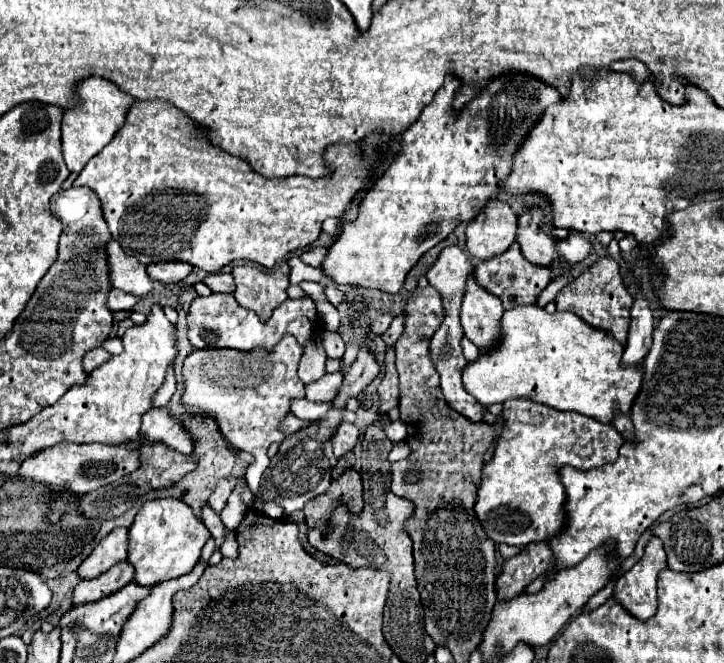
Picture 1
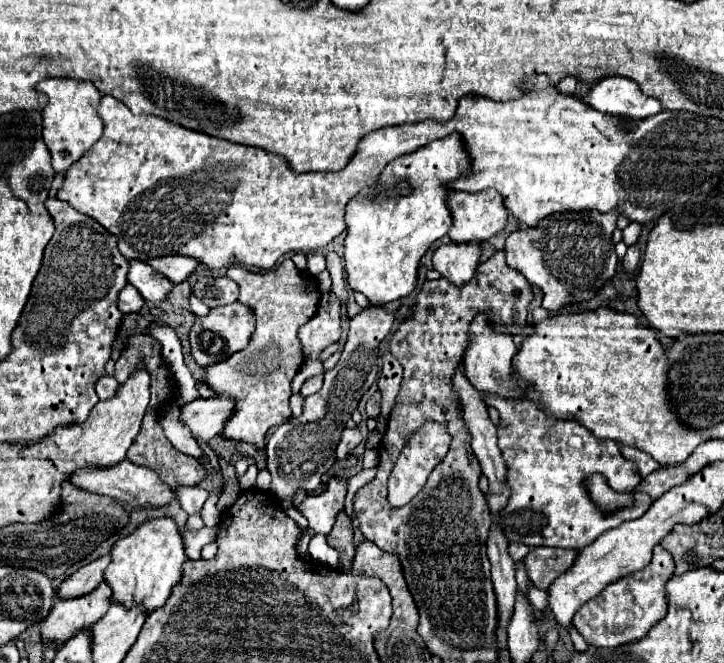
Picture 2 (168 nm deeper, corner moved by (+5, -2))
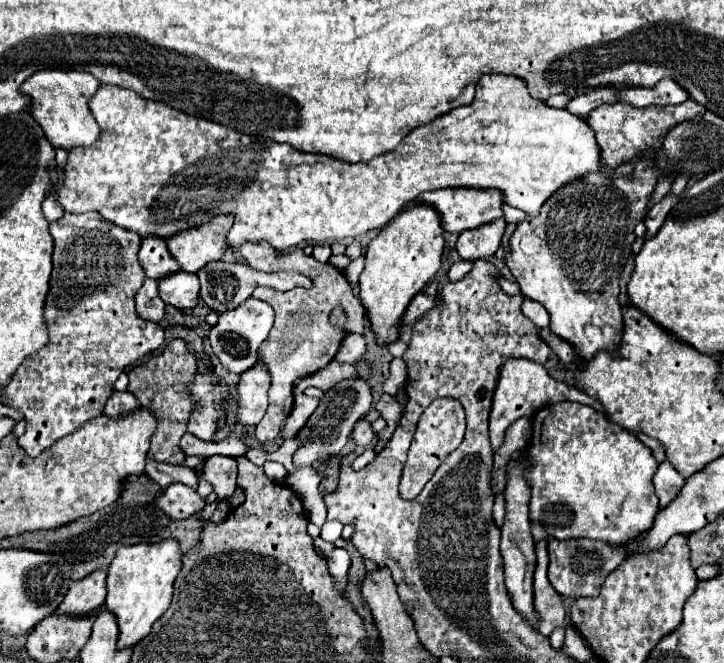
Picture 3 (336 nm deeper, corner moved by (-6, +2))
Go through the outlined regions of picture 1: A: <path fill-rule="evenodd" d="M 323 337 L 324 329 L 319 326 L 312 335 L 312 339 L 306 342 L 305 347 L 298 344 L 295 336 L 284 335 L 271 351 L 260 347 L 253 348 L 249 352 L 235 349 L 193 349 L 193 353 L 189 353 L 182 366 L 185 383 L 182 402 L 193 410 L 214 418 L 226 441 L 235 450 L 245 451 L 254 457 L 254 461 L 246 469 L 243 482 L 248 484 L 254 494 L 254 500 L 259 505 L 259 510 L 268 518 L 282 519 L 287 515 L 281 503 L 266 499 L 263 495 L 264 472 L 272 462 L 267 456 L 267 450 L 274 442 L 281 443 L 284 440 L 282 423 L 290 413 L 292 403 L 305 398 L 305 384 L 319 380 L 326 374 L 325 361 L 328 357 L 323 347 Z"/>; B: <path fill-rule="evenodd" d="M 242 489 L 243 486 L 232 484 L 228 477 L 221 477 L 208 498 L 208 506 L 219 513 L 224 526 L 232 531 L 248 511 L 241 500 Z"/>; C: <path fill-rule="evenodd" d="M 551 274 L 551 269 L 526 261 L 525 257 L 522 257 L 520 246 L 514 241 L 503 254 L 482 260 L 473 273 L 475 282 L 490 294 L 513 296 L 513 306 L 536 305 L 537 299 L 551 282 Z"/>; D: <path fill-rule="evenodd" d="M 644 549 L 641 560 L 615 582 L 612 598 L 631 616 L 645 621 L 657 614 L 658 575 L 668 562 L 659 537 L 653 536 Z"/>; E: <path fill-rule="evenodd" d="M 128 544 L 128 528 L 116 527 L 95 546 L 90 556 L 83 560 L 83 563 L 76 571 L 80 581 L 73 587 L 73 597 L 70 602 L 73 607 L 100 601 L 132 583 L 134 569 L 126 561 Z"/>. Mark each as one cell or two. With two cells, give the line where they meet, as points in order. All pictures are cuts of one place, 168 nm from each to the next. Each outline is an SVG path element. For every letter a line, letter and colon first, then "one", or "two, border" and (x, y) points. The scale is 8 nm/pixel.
A: two, border (303, 347), (297, 363), (297, 374), (304, 384)
B: two, border (235, 485), (226, 500), (219, 514)
C: one
D: one
E: two, border (125, 561), (123, 560), (112, 565), (95, 578), (80, 579)

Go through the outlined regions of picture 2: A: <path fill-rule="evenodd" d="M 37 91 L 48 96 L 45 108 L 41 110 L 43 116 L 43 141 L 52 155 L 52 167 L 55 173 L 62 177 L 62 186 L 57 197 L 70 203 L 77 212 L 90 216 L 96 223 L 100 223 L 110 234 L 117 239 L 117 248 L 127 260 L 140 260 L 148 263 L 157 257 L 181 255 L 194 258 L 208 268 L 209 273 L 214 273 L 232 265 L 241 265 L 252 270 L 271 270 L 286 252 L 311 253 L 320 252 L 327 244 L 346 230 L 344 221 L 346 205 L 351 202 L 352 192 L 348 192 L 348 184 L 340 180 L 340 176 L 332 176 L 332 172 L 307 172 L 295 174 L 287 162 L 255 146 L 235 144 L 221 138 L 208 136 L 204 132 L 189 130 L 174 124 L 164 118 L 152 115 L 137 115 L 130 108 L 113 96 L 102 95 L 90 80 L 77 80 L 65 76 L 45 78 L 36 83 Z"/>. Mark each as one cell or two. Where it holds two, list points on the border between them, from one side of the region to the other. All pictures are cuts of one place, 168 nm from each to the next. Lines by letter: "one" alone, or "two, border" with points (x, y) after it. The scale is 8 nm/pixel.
A: two, border (103, 95), (96, 107), (96, 113), (103, 122), (101, 135), (61, 176)

